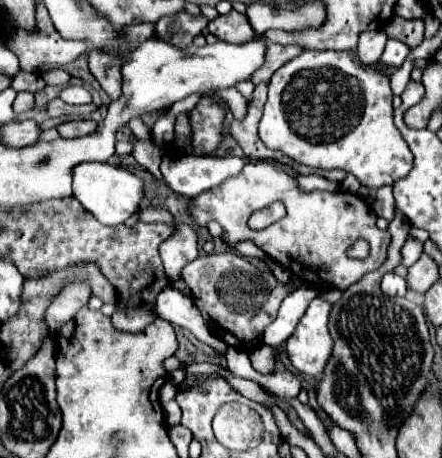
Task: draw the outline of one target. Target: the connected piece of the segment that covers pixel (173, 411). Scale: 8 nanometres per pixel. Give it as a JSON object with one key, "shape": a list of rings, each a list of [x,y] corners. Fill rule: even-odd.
{"shape":[[[170,400],[164,404],[164,414],[166,414],[166,422],[168,426],[174,426],[180,422],[180,406],[176,400]]]}

